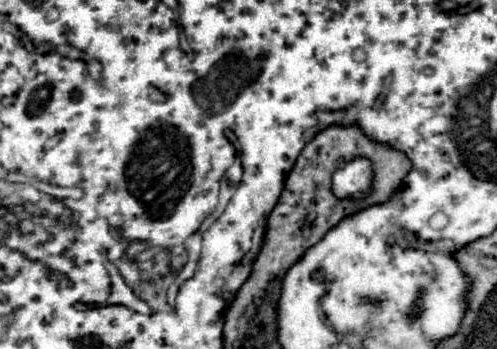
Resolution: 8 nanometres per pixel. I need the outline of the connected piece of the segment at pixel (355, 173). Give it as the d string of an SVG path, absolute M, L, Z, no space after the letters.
M356 156L344 168L334 172L334 196L360 200L372 192L372 162L366 156Z

